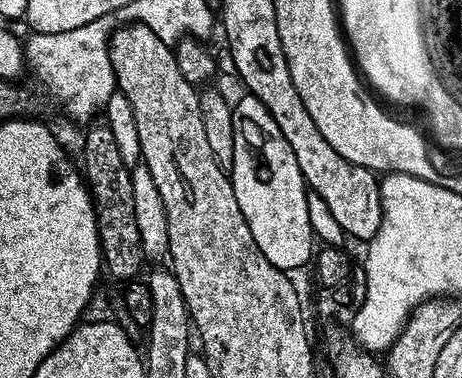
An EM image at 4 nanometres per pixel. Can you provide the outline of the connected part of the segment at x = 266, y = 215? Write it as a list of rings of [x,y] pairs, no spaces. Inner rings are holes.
[[[246,93],[243,96],[239,103],[233,104],[232,141],[236,149],[229,178],[234,184],[236,200],[260,254],[276,269],[294,273],[309,259],[311,262],[316,251],[314,227],[310,224],[310,203],[306,200],[308,188],[302,180],[300,165],[296,165],[292,145],[284,141],[280,125],[272,121],[272,113],[264,109],[255,95]]]

